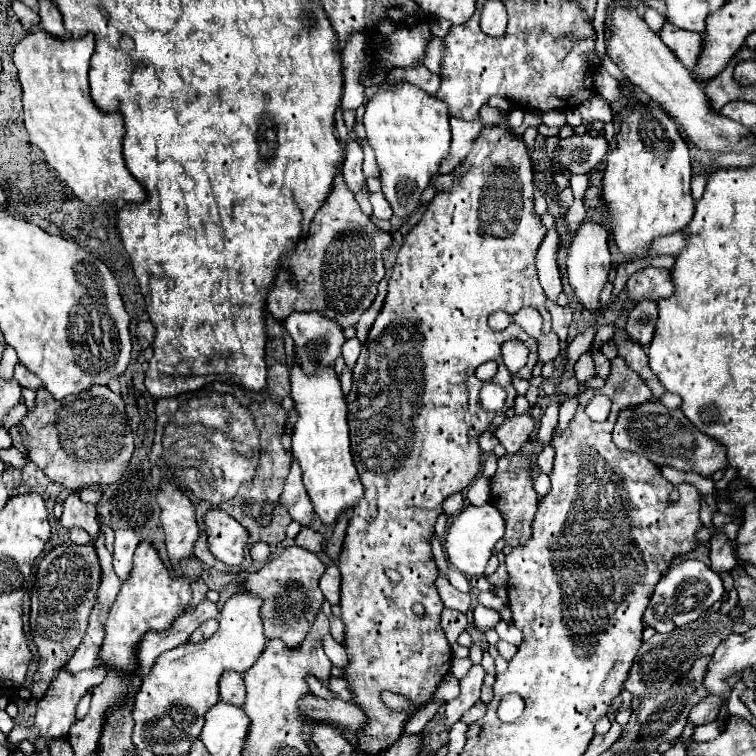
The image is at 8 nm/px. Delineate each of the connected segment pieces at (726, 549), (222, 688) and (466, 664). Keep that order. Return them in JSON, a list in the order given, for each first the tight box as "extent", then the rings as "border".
[{"extent":[709,531,737,575],"border":[[[721,531],[717,537],[713,537],[709,541],[709,557],[711,557],[711,569],[717,573],[717,575],[723,575],[727,571],[731,571],[737,561],[735,561],[735,555],[733,555],[733,549],[731,549],[731,543],[727,541],[725,533]]]},{"extent":[219,671,245,707],"border":[[[229,671],[221,677],[219,683],[219,693],[221,693],[221,701],[223,703],[231,703],[241,707],[245,703],[245,683],[243,677],[235,671]]]},{"extent":[449,659,473,679],"border":[[[453,659],[453,661],[451,661],[451,669],[449,669],[449,673],[451,673],[455,679],[461,679],[461,677],[469,671],[471,665],[473,665],[473,663],[471,663],[469,659]]]}]

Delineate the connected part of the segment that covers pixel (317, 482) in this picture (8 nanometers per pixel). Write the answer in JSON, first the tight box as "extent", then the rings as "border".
{"extent":[291,365,363,525],"border":[[[297,365],[291,371],[291,397],[295,401],[295,409],[299,411],[299,421],[293,431],[293,453],[303,471],[303,485],[309,493],[313,509],[323,525],[333,525],[337,517],[349,509],[353,509],[363,499],[363,485],[357,475],[357,469],[351,459],[349,449],[349,427],[347,427],[347,407],[345,397],[341,393],[339,379],[333,369],[317,371],[317,375],[305,375]]]}

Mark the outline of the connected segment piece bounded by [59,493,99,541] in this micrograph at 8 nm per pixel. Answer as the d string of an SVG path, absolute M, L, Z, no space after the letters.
M71 493L65 501L63 501L63 515L59 519L59 523L63 527L81 527L85 529L91 539L95 541L97 535L99 535L99 525L95 521L97 517L97 511L95 511L95 505L91 503L83 503L75 493Z

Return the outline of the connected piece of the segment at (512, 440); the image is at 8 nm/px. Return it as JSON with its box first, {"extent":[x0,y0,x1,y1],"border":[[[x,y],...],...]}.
{"extent":[495,413,535,453],"border":[[[523,413],[523,415],[513,415],[505,419],[503,425],[495,431],[495,437],[507,449],[507,453],[515,453],[531,437],[533,431],[535,431],[533,417],[529,413]]]}

